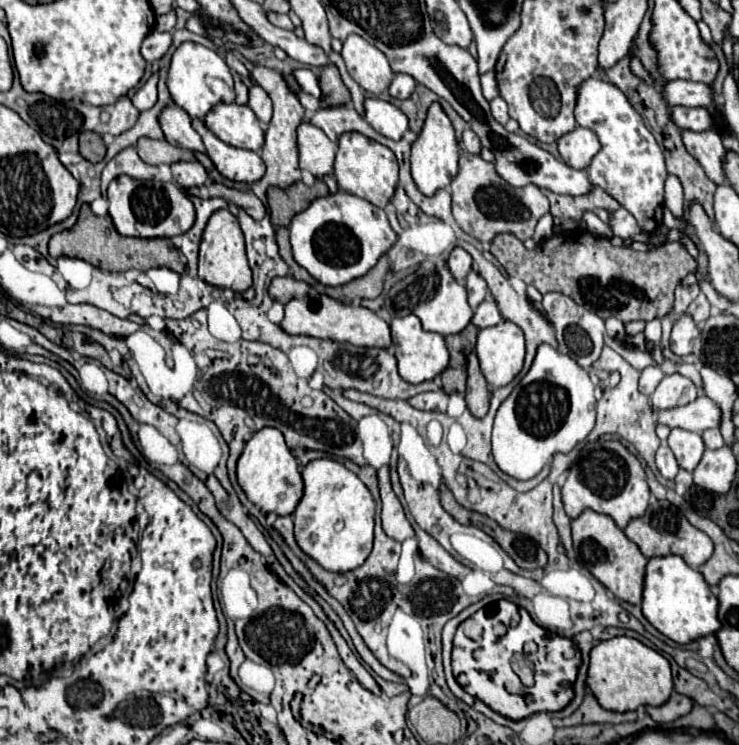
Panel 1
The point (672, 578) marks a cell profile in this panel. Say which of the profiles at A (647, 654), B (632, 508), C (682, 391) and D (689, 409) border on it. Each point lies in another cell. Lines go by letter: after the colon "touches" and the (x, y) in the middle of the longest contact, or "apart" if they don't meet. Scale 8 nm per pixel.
A: apart
B: apart
C: apart
D: apart

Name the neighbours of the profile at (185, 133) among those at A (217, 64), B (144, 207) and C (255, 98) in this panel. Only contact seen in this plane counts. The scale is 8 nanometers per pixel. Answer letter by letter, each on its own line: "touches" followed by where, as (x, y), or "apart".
A: touches (182, 109)
B: apart
C: apart

